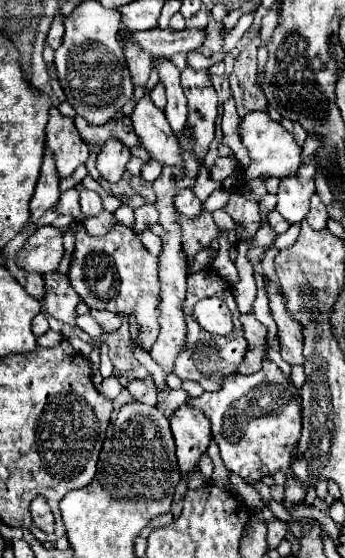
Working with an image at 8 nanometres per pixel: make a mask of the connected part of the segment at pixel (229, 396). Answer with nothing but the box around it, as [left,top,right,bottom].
[186,361,304,511]

